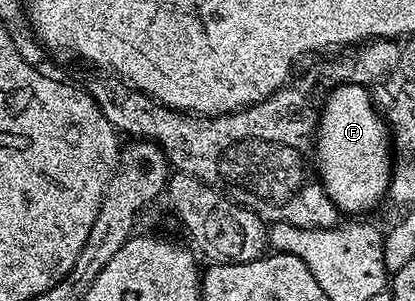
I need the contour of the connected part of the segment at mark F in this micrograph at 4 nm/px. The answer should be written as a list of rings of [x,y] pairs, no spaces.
[[[341,84],[330,91],[316,126],[314,154],[319,179],[330,200],[343,213],[362,212],[389,191],[393,175],[390,128],[364,87]]]

